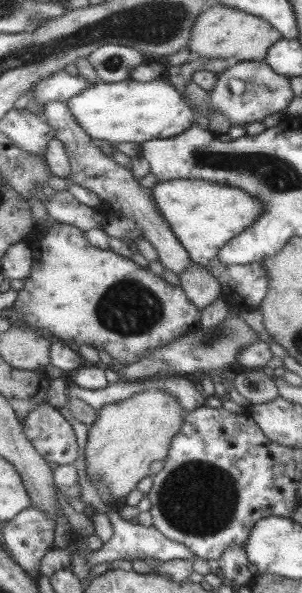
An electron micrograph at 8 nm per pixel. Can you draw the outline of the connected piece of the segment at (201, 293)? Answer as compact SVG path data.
M190 263L178 276L179 286L186 298L199 310L222 296L221 286L204 267Z

